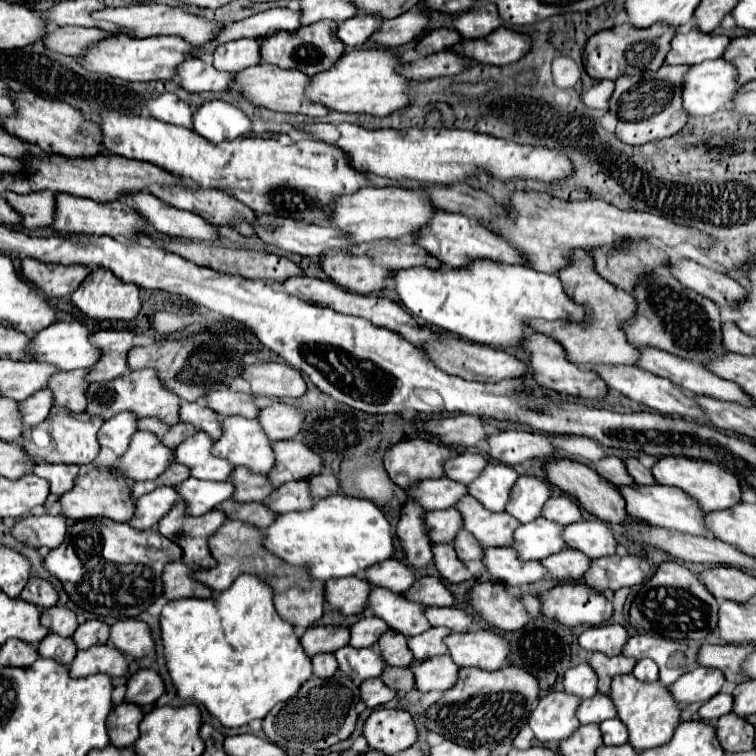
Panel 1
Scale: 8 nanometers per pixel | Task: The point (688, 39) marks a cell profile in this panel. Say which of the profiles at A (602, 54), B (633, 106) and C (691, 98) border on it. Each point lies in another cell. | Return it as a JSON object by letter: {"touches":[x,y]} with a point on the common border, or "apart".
{"A":{"touches":[669,47]},"B":{"touches":[676,64]},"C":{"touches":[704,61]}}

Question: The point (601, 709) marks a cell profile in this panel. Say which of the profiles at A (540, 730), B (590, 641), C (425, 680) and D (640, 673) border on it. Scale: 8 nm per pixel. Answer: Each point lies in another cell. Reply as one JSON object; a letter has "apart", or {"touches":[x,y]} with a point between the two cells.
{"A":{"touches":[575,714]},"B":"apart","C":"apart","D":"apart"}

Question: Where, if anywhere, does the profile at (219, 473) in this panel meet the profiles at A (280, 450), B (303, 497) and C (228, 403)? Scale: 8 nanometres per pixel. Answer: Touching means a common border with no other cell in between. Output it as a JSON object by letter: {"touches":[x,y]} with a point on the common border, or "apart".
{"A":"apart","B":"apart","C":"apart"}

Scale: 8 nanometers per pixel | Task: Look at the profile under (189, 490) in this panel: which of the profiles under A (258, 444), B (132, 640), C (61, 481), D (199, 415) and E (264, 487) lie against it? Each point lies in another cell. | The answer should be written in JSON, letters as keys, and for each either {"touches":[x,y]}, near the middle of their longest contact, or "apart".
{"A":"apart","B":"apart","C":"apart","D":"apart","E":{"touches":[233,488]}}

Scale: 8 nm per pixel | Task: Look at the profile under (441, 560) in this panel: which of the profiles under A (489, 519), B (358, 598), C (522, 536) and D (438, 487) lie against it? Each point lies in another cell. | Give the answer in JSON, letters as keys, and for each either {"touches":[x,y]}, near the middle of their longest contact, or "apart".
{"A":"apart","B":"apart","C":"apart","D":"apart"}

